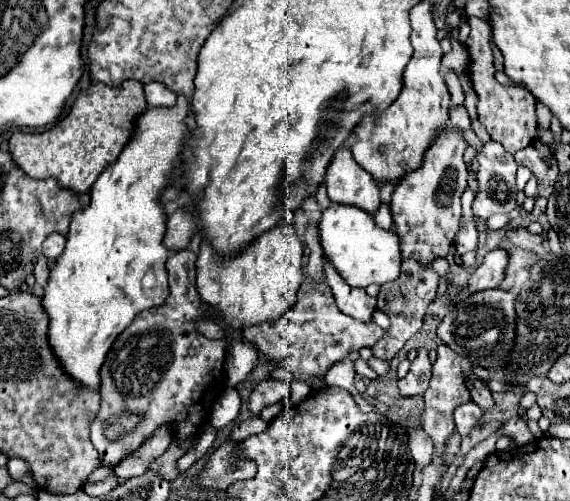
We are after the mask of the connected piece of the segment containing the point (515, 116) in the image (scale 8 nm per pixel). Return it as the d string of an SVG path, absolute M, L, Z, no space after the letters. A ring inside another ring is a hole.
M468 16L466 22L470 24L470 36L466 38L466 50L470 54L470 78L472 86L478 94L478 120L484 124L486 132L490 134L492 140L500 142L510 154L516 154L524 146L528 146L538 130L536 124L536 110L534 110L534 96L528 94L528 90L518 88L518 86L502 86L496 82L494 74L494 54L490 46L490 28L484 18L478 16ZM472 66L474 66L474 76L472 76Z

